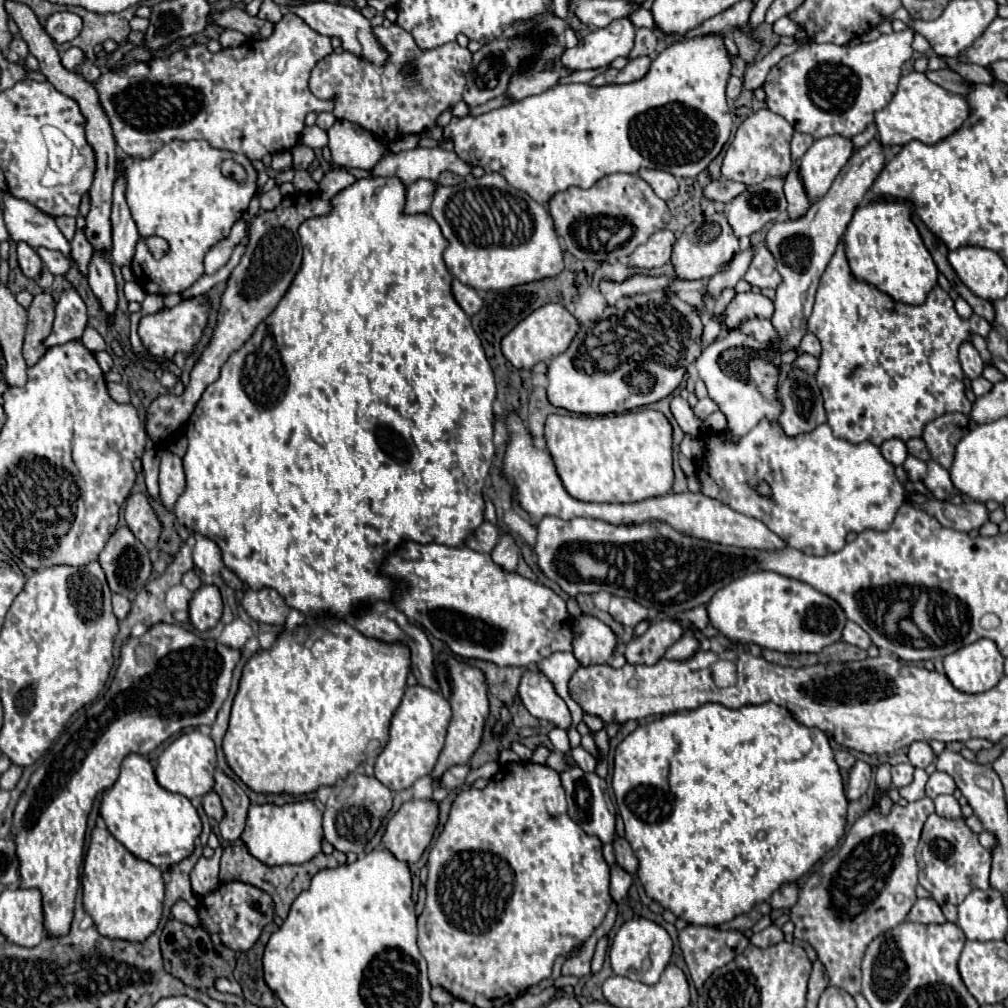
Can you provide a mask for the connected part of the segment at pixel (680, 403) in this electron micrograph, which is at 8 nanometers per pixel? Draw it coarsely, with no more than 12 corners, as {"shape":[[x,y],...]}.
{"shape":[[679,395],[671,413],[685,433],[693,433],[697,421],[689,403]]}

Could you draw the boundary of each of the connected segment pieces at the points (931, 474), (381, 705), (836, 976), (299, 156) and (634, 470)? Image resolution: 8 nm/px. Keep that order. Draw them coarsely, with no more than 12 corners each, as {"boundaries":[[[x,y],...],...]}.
{"boundaries":[[[927,463],[925,487],[939,501],[953,491],[949,471]],[[339,619],[243,669],[223,737],[255,793],[389,741],[409,649]],[[933,799],[861,815],[789,909],[829,983],[915,903]],[[297,143],[291,149],[293,167],[307,169],[315,159],[313,149]],[[652,408],[549,415],[579,501],[671,491],[671,425]]]}

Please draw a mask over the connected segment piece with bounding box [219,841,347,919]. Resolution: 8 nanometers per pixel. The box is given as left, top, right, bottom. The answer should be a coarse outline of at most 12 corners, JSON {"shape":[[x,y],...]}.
{"shape":[[235,841],[221,857],[223,883],[267,891],[285,919],[293,899],[325,867],[347,863],[333,851],[301,865],[269,865]]}

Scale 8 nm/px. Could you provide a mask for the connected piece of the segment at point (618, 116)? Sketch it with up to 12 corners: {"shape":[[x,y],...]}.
{"shape":[[721,35],[627,85],[559,83],[443,135],[541,205],[731,133]]}

